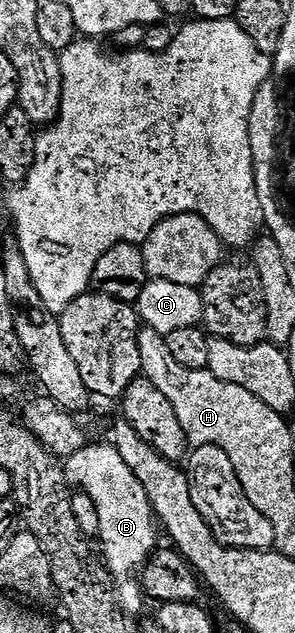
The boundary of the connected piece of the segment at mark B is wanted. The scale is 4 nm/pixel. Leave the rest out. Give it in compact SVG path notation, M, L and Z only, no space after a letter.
M111 443L85 445L82 451L67 458L66 472L69 482L79 487L86 495L90 495L90 499L94 499L94 507L98 507L100 524L98 541L99 544L104 544L103 560L108 563L124 561L124 573L128 577L122 575L116 577L116 593L120 596L120 608L128 615L142 612L146 594L144 586L136 576L138 570L148 562L149 557L158 548L156 542L158 522L156 514L152 512L152 504L146 491L142 491L142 483L138 483L134 471L126 467L126 459L118 455L115 445Z

